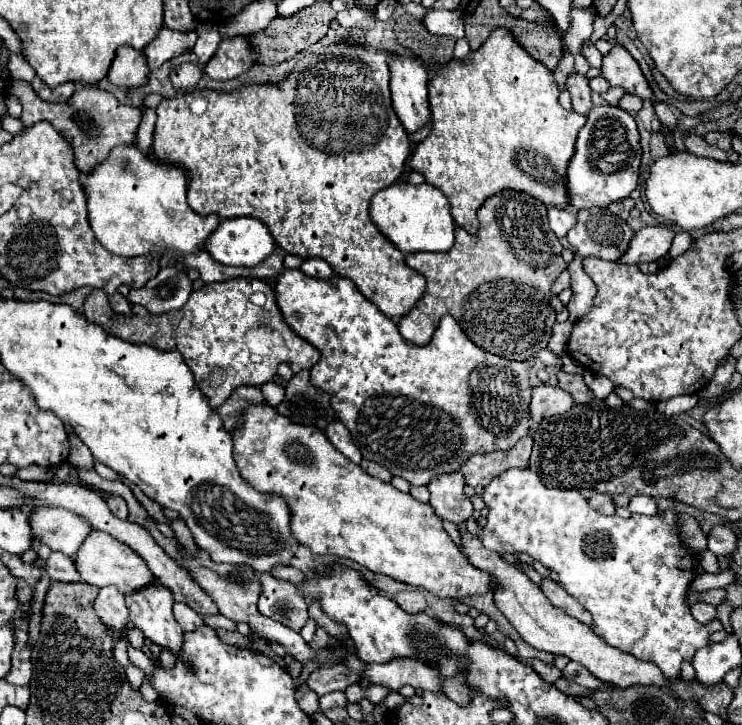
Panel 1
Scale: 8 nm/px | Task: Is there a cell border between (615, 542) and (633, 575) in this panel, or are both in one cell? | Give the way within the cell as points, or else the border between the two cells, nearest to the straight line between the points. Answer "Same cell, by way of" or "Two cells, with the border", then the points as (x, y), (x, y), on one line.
Same cell, by way of (624, 569)

